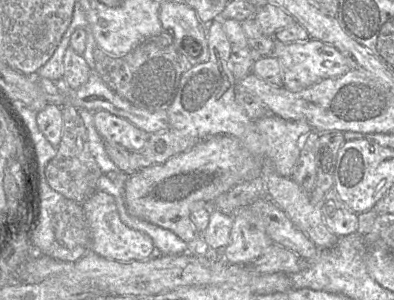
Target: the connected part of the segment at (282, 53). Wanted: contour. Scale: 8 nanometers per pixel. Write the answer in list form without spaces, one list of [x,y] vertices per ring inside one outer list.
[[[312,38],[304,42],[290,43],[275,40],[270,56],[276,57],[280,62],[283,87],[290,91],[300,91],[323,79],[342,76],[350,70],[345,57],[335,47]]]

